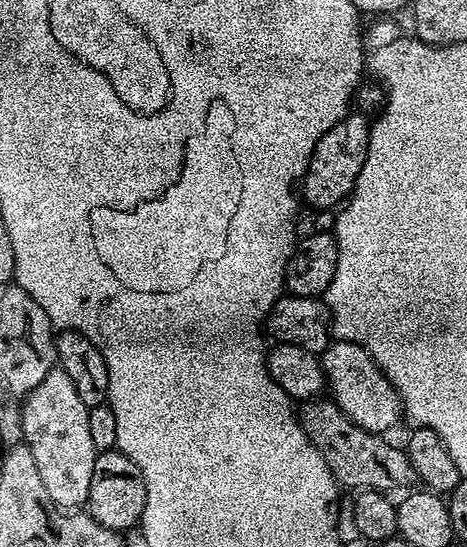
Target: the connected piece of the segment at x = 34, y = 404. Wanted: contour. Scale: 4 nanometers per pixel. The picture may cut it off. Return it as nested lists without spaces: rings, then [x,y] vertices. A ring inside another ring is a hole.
[[[53,367],[48,372],[46,377],[42,379],[42,383],[38,383],[38,387],[34,387],[34,391],[30,391],[22,401],[22,427],[24,428],[23,444],[27,445],[28,449],[34,455],[34,463],[38,463],[38,475],[42,475],[42,487],[46,487],[46,495],[50,495],[50,499],[61,509],[65,511],[76,511],[87,502],[90,495],[90,475],[94,475],[94,459],[98,450],[94,447],[94,439],[90,439],[90,423],[88,422],[89,405],[82,403],[82,399],[78,399],[78,391],[74,388],[74,383],[70,383],[70,375],[66,375],[64,370],[59,367]]]

